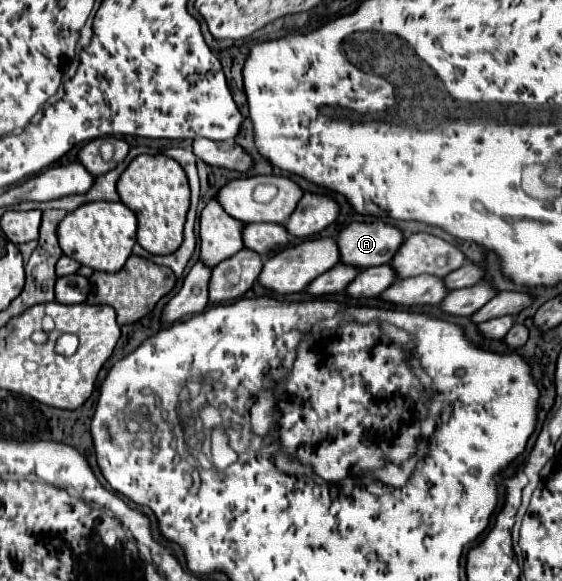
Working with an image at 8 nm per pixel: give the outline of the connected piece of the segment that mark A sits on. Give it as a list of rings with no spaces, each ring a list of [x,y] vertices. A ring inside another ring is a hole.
[[[353,222],[337,236],[339,264],[365,270],[389,264],[403,242],[401,230],[385,222]]]

